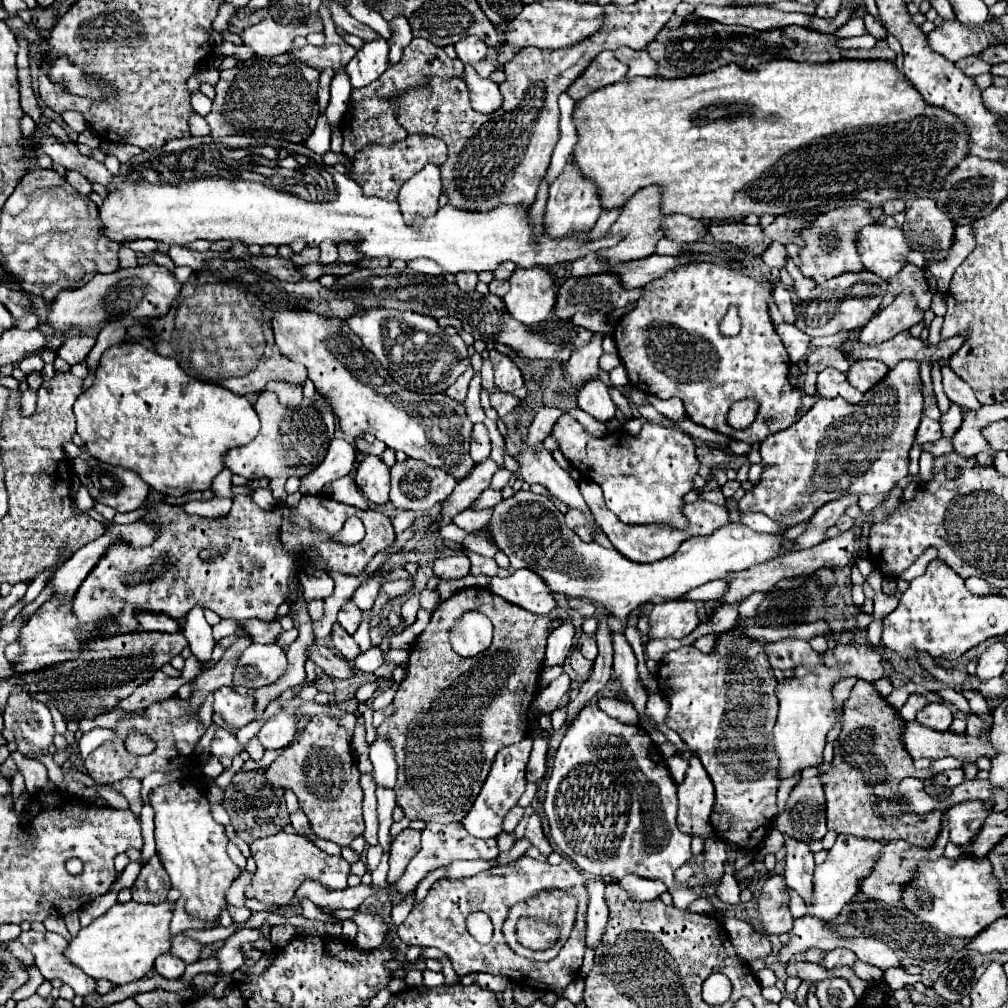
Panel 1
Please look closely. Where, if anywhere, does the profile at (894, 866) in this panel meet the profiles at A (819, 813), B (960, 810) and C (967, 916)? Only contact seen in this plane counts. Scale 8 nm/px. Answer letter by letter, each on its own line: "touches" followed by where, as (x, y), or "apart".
A: apart
B: touches (947, 827)
C: touches (913, 875)

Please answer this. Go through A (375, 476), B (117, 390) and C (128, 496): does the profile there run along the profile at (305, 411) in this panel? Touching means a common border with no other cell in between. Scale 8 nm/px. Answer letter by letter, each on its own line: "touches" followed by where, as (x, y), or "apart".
A: apart
B: touches (248, 442)
C: apart

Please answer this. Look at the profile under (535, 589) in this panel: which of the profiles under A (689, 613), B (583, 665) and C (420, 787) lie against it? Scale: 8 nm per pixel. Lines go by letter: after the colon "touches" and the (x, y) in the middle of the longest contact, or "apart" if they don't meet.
A: apart
B: apart
C: touches (520, 606)

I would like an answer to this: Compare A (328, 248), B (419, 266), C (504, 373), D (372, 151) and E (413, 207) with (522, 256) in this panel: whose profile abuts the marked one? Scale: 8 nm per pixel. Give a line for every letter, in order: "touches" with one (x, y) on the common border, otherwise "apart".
A: touches (329, 240)
B: touches (429, 259)
C: apart
D: touches (365, 193)
E: touches (415, 217)

